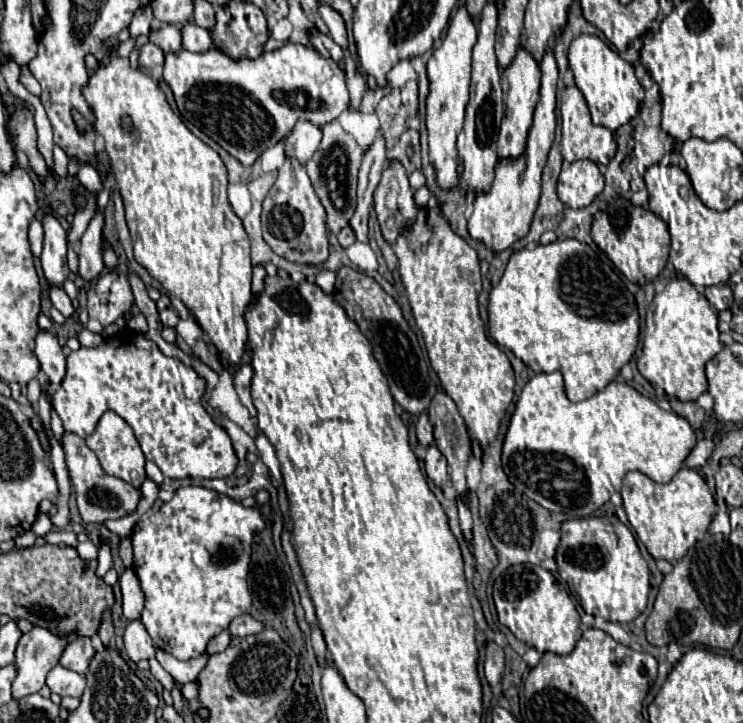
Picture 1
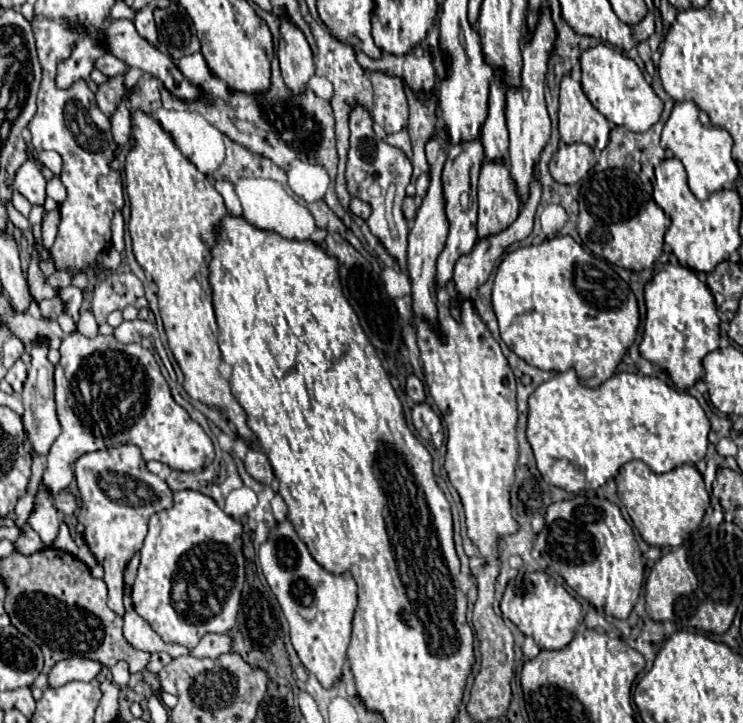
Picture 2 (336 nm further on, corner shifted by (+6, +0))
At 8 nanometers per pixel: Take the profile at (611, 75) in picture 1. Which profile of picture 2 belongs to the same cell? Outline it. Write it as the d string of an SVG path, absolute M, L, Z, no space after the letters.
M606 43L590 47L580 57L582 63L582 89L590 103L614 125L622 125L630 131L648 131L662 113L662 101L654 89L646 83L638 65Z

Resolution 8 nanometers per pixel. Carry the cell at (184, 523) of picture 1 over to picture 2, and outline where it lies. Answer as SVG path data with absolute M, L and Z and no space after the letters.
M192 489L176 491L174 505L150 517L148 535L140 549L140 567L132 585L132 603L136 613L162 637L164 643L180 643L194 649L206 633L228 633L236 625L240 591L246 581L240 535L242 525L236 519L226 515L212 497Z

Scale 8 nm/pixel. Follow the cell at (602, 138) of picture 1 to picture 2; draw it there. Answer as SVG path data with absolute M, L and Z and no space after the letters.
M570 77L560 83L558 131L568 145L584 143L598 151L608 145L608 119L588 101L580 83Z

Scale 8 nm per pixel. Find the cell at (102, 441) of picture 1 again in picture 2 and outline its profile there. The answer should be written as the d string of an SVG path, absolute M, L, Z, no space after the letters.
M120 445L104 451L82 455L74 463L74 475L80 487L80 513L78 521L84 523L84 541L94 553L96 561L104 567L104 581L108 585L108 607L124 617L122 591L124 567L132 555L142 547L148 517L172 507L172 491L166 481L146 469L146 461L136 445Z

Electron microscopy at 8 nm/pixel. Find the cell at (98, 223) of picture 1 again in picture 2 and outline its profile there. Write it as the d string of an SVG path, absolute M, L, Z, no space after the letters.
M60 289L60 295L64 295L64 303L68 303L66 313L76 319L78 309L82 307L82 299L84 299L82 289Z

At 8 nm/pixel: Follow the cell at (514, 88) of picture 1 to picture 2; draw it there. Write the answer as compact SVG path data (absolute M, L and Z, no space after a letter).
M502 159L484 161L478 181L478 237L494 235L516 221L520 195Z

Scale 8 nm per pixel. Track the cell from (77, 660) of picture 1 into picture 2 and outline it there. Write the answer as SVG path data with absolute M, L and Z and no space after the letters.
M84 657L64 659L50 669L48 683L50 687L62 687L70 681L92 681L100 673L100 669L102 665L92 659L84 659Z

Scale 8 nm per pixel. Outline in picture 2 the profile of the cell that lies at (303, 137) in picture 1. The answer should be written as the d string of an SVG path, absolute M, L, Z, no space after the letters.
M284 23L284 27L280 27L278 59L286 87L296 95L304 93L316 67L304 33L298 27L292 27L292 23Z

